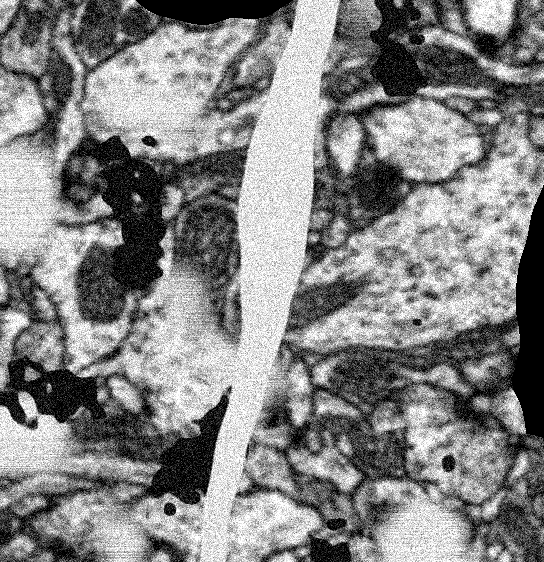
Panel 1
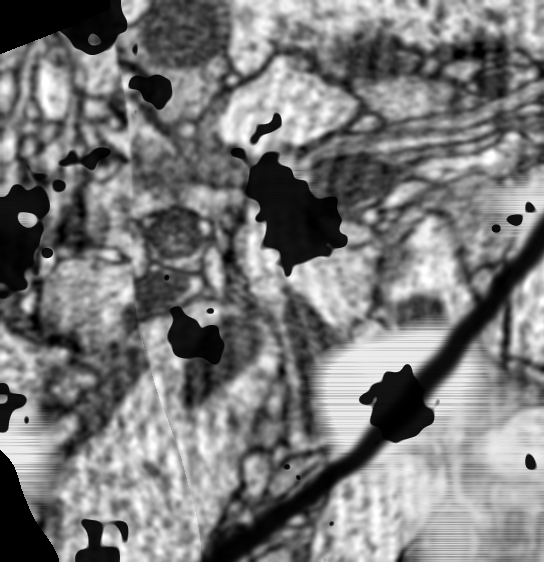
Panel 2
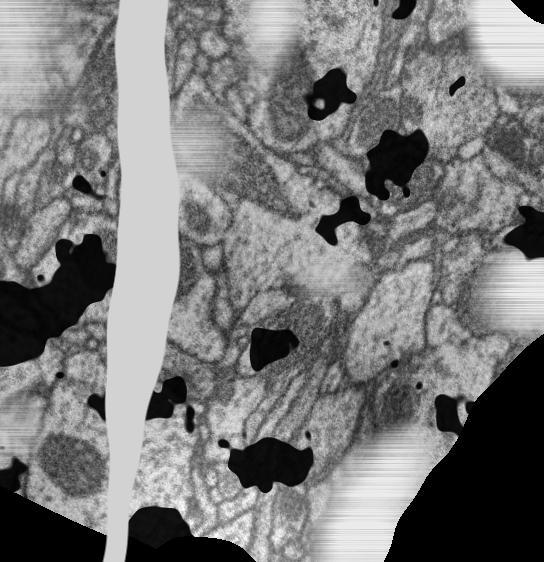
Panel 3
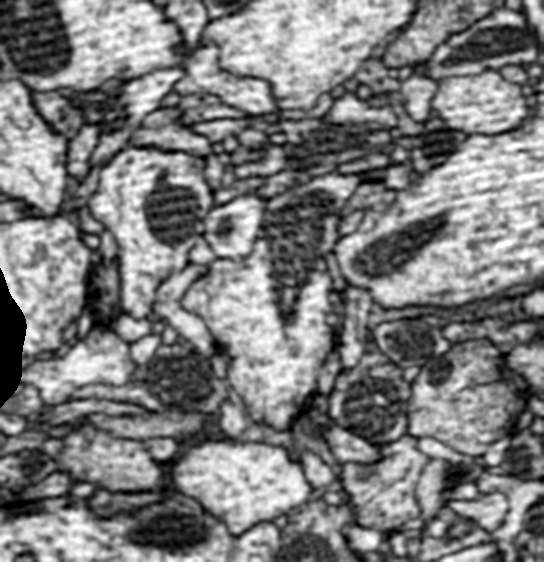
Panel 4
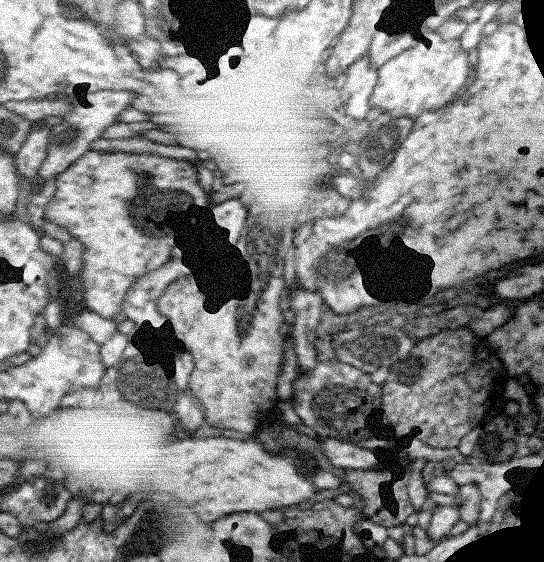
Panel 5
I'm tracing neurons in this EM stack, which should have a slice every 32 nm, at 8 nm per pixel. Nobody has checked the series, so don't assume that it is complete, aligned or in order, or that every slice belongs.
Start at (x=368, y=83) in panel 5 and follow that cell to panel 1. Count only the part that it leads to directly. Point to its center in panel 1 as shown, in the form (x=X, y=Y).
(x=346, y=137)

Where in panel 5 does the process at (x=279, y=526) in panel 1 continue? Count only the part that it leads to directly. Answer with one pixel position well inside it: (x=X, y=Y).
(x=212, y=476)

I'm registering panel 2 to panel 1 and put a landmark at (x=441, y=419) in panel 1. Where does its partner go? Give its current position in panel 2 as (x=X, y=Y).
(x=89, y=323)

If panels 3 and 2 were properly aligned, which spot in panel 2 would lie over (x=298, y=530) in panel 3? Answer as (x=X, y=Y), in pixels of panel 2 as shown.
(x=500, y=68)

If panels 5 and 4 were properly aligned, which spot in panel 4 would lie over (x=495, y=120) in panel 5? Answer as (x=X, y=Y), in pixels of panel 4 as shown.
(x=542, y=156)

